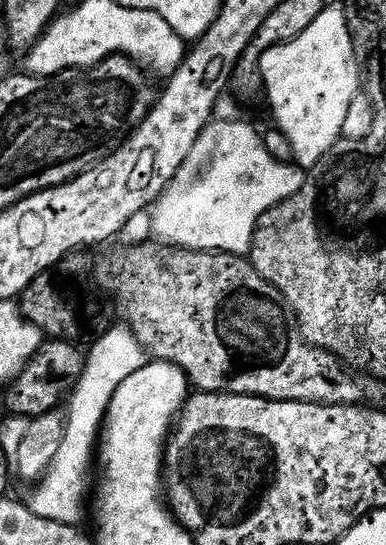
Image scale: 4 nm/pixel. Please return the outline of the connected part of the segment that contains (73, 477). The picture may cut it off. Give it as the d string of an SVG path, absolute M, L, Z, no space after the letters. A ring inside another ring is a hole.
M124 324L113 326L110 330L102 329L88 350L83 358L81 374L73 383L67 398L69 415L64 415L63 432L57 451L36 483L37 488L27 498L29 510L35 515L73 525L80 523L83 514L87 474L91 456L95 454L95 439L105 421L105 409L109 407L111 396L119 383L147 361L147 355L137 343L136 336Z

